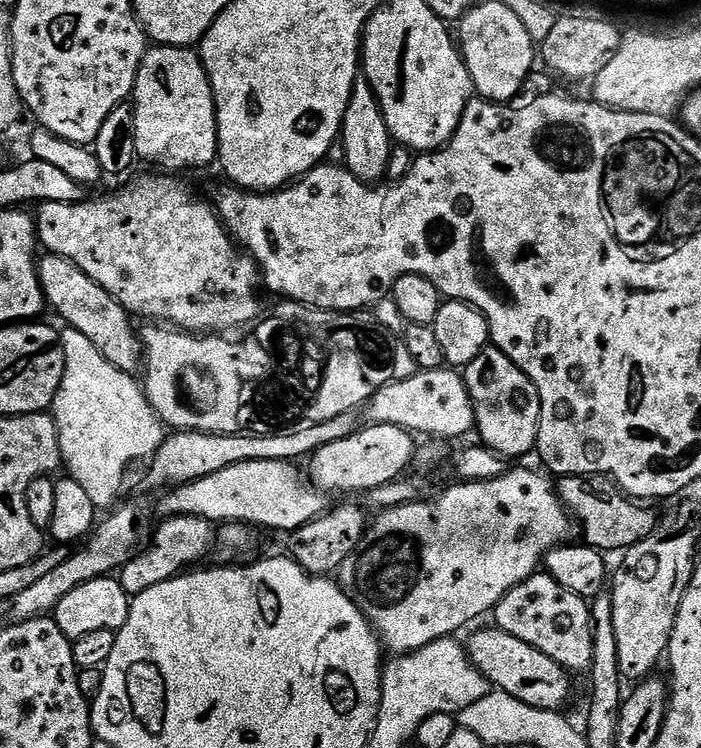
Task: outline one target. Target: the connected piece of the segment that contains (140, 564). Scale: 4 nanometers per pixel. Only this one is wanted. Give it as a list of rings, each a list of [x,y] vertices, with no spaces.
[[[170,516],[163,521],[164,525],[153,531],[150,539],[143,545],[142,550],[137,551],[132,559],[125,562],[124,567],[118,573],[120,584],[127,590],[129,597],[142,594],[150,590],[150,586],[158,586],[167,580],[173,580],[175,576],[181,575],[185,570],[191,569],[195,560],[200,560],[204,555],[213,551],[216,543],[217,529],[212,521],[194,518],[193,516]]]

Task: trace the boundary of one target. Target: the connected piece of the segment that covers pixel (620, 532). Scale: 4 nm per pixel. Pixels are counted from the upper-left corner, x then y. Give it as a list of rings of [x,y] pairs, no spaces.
[[[562,476],[558,480],[560,500],[568,509],[571,519],[580,523],[584,531],[583,543],[599,552],[611,554],[627,550],[642,542],[646,534],[656,529],[657,513],[652,513],[651,507],[637,502],[619,491],[609,477],[606,476]]]

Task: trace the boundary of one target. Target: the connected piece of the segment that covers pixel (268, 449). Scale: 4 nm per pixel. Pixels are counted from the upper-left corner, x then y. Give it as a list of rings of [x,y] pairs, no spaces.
[[[351,413],[338,415],[324,423],[305,425],[296,432],[285,432],[276,436],[254,436],[237,434],[235,436],[219,436],[213,432],[173,431],[165,435],[164,441],[156,455],[151,457],[152,469],[148,472],[148,480],[160,490],[168,490],[177,484],[189,484],[198,478],[206,478],[206,474],[214,474],[218,470],[226,470],[226,466],[234,466],[238,462],[250,461],[297,461],[298,458],[309,457],[317,449],[330,442],[341,441],[358,430],[358,423]]]

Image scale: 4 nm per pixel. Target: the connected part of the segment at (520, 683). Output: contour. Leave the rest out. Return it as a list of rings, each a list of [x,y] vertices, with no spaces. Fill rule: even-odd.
[[[489,626],[478,629],[466,640],[466,647],[473,666],[485,676],[493,689],[518,698],[518,702],[526,702],[526,706],[558,712],[572,696],[573,677],[568,669],[554,662],[554,658],[542,654],[542,650],[522,642],[522,638],[514,638],[500,628]]]

